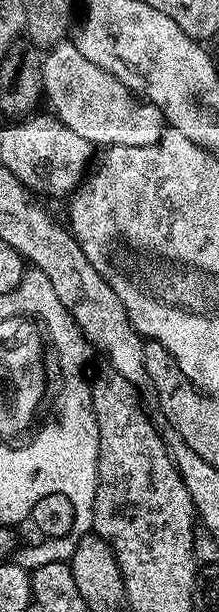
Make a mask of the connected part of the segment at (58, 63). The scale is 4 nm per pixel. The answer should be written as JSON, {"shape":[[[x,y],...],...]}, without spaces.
{"shape":[[[74,41],[57,42],[44,54],[47,55],[41,61],[41,71],[46,101],[51,101],[55,117],[73,128],[77,136],[106,148],[153,144],[163,134],[165,119],[161,108],[127,90],[121,80],[93,64],[93,60],[85,60]]]}

